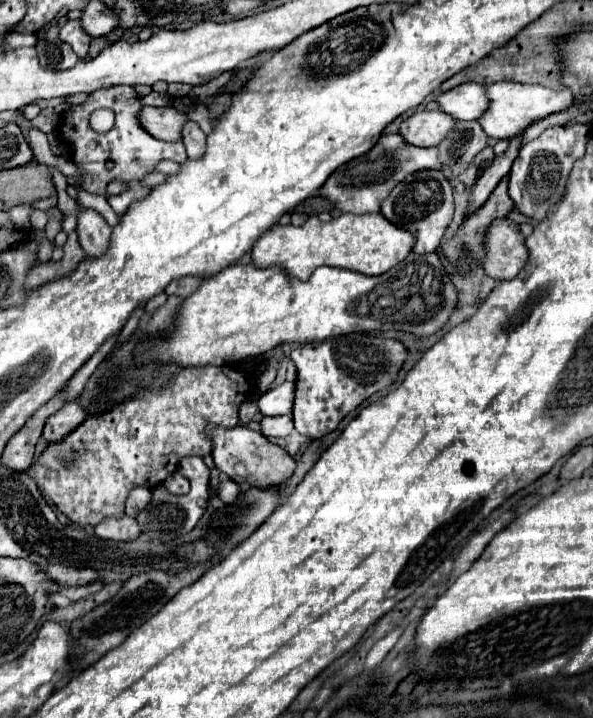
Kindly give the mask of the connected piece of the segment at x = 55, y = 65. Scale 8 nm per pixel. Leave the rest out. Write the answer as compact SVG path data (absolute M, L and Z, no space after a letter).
M55 26L49 28L47 36L37 42L37 52L39 52L41 66L45 66L49 70L55 70L55 72L69 70L77 62L81 62L81 58L77 54L73 54L71 46L57 38L57 28Z

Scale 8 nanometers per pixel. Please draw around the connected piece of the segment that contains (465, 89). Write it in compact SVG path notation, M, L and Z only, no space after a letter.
M461 84L445 94L437 94L435 98L439 108L457 120L477 120L489 106L489 98L485 94L483 84Z

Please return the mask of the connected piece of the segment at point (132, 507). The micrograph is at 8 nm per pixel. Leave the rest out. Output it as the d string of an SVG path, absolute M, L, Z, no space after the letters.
M135 488L131 490L129 498L127 498L127 508L125 508L125 514L131 516L131 518L137 518L137 514L151 502L151 490L149 488Z

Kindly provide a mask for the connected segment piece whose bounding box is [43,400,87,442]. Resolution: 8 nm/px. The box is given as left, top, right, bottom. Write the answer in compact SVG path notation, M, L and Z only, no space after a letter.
M77 400L65 402L65 406L57 410L57 414L47 418L43 436L47 442L57 442L63 436L67 436L75 426L79 426L79 422L83 422L85 418L87 418L87 412L83 410L83 406Z

